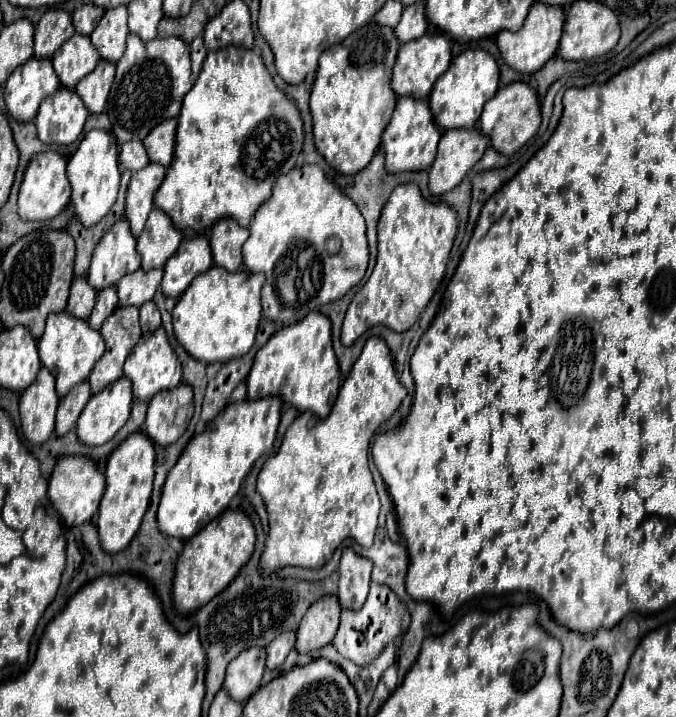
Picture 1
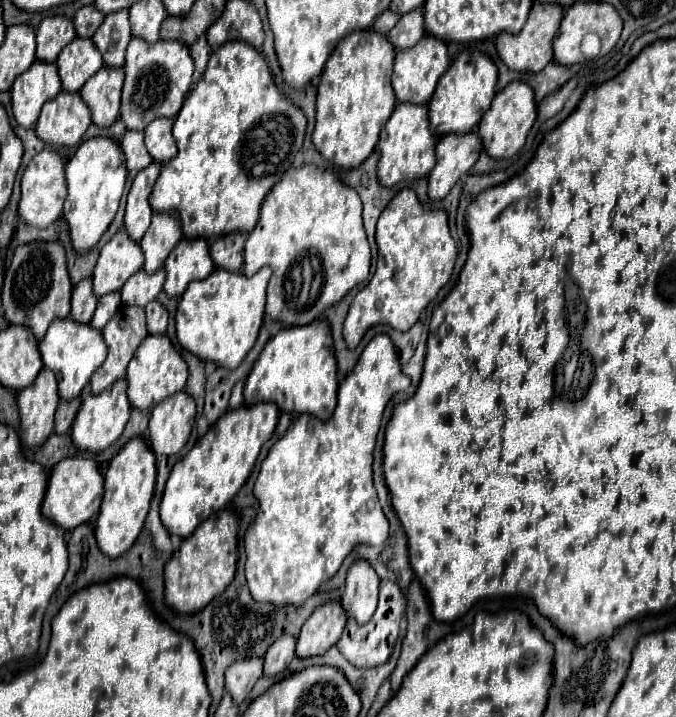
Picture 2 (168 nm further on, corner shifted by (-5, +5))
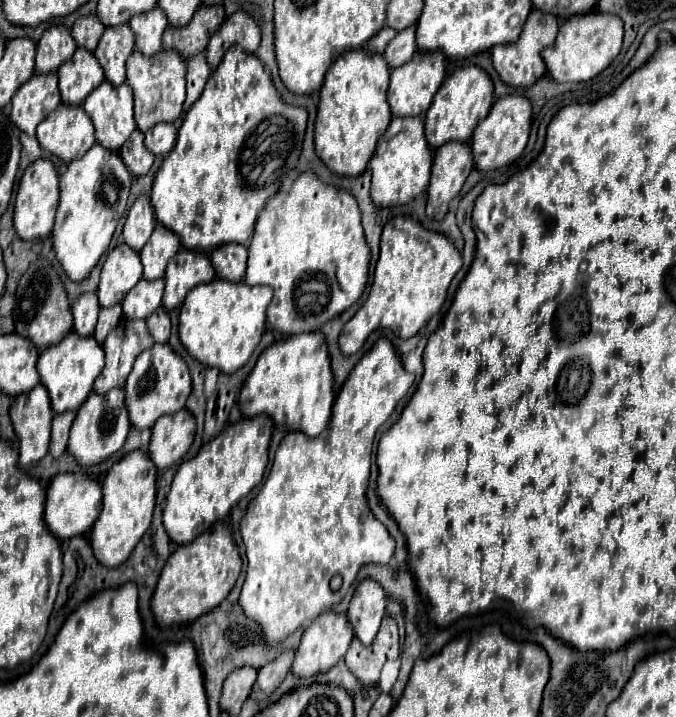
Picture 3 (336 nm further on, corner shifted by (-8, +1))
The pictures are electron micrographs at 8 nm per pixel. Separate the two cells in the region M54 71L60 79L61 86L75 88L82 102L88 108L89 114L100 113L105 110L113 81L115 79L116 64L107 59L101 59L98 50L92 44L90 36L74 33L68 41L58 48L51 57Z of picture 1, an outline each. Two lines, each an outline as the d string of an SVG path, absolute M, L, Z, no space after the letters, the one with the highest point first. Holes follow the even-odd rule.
M77 32L64 42L51 57L61 86L68 88L76 88L76 85L96 68L100 59L90 36Z
M100 59L96 68L76 85L76 93L80 95L89 114L105 110L115 73L116 64L114 62Z

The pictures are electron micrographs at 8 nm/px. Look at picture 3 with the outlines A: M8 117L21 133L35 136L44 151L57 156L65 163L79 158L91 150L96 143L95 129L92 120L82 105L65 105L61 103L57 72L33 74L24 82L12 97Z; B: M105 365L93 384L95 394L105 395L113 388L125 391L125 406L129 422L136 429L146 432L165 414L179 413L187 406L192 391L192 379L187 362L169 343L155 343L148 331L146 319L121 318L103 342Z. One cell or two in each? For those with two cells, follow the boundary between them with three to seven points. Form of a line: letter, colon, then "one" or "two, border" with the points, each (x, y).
A: two, border (61, 103), (36, 127), (35, 135)
B: two, border (155, 343), (144, 349), (135, 358), (123, 387)

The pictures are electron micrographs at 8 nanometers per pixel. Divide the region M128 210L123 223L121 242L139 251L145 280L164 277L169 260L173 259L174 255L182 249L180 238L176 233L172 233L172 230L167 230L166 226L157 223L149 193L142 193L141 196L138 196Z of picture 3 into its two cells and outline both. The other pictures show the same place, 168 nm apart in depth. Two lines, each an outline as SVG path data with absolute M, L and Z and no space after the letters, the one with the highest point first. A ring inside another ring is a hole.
M149 193L138 196L128 210L123 223L121 242L140 251L148 242L157 223Z
M156 223L148 242L139 251L145 280L164 277L169 260L173 259L180 249L182 249L180 238L176 233Z

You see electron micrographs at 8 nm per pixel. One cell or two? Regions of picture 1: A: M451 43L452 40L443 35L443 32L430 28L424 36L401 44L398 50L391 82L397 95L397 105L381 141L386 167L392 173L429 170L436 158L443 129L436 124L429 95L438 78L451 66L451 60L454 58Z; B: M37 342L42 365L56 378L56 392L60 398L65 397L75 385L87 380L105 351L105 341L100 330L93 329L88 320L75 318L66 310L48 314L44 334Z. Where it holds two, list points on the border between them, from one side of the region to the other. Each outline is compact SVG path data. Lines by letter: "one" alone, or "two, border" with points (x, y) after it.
A: two, border (397, 98), (404, 94), (428, 98)
B: one

